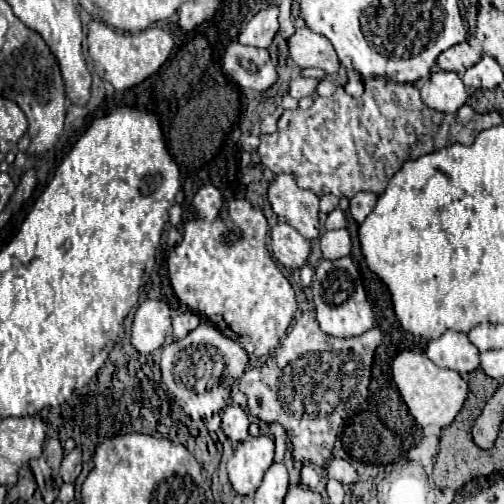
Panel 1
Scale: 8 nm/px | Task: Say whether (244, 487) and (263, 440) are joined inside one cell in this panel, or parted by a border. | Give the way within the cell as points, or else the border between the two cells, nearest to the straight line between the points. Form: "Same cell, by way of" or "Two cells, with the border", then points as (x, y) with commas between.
Same cell, by way of (242, 485)

